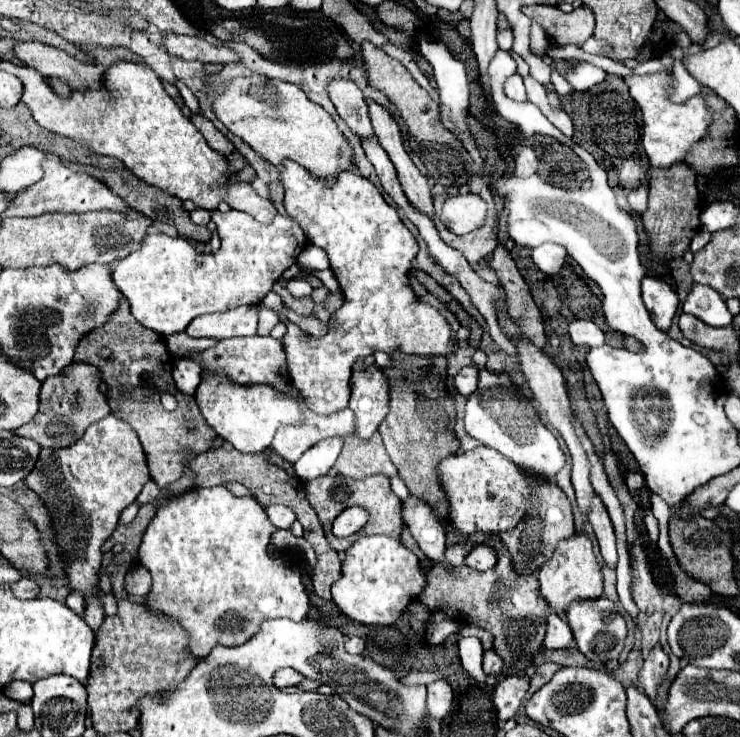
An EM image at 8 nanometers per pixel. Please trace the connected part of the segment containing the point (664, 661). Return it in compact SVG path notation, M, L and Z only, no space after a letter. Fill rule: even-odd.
M657 643L651 649L651 653L647 655L647 659L645 659L645 663L643 663L641 671L639 671L639 681L643 685L643 691L653 701L653 705L657 709L659 709L659 705L657 705L657 689L665 681L667 669L669 669L669 655L663 653L661 645Z

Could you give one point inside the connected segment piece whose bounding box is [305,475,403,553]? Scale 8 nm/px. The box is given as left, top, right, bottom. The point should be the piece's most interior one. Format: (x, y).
(328, 495)

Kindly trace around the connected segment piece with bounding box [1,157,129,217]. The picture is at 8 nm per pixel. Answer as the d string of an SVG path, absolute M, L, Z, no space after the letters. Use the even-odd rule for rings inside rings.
M47 157L43 161L43 179L33 183L31 187L19 191L9 207L3 211L1 217L37 217L43 213L87 213L87 211L119 211L127 213L129 205L119 199L119 195L111 193L107 187L103 187L101 181L85 175L75 173L69 167L65 167L61 161Z

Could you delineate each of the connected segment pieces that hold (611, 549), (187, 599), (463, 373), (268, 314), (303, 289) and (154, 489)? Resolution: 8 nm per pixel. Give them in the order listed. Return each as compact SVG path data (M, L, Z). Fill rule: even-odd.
M597 497L591 505L591 513L589 513L589 523L593 525L593 531L595 531L595 537L599 541L599 547L601 547L601 555L603 555L603 561L609 569L615 569L617 567L617 545L615 545L615 531L613 531L613 525L611 525L611 519L607 515L607 509L605 505L601 503L601 499Z
M197 487L169 499L149 523L139 547L139 561L153 577L145 607L163 613L165 617L173 617L185 629L189 639L187 647L197 659L207 657L217 645L243 645L267 619L287 617L297 623L303 621L309 611L309 597L301 585L299 571L269 557L267 547L273 531L275 527L269 523L259 501L251 497L235 497L225 487Z
M475 365L463 367L463 369L455 375L455 379L453 379L455 389L457 389L461 395L469 397L469 395L477 389L477 373L479 373L479 371L477 371Z
M258 304L257 309L259 314L257 334L261 336L269 336L271 329L277 325L279 317L277 317L273 311L265 309L262 304Z
M291 279L291 281L287 283L287 289L289 289L289 293L291 293L295 299L309 297L311 291L313 291L313 287L311 287L305 279Z
M147 481L147 483L143 485L139 497L137 497L137 503L139 503L139 505L145 505L145 503L153 501L157 495L159 495L159 487L157 487L153 481Z

